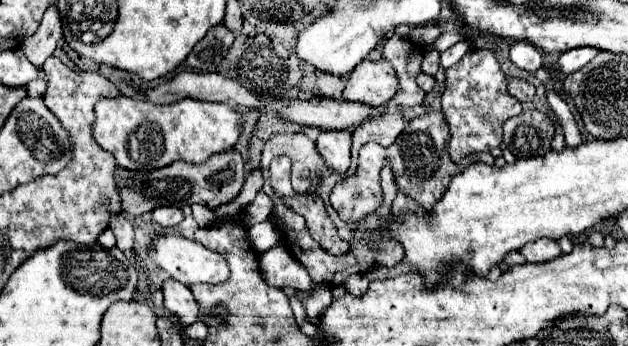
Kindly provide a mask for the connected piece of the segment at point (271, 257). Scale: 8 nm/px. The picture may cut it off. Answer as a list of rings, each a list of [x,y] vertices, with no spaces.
[[[282,245],[274,246],[260,255],[260,271],[266,283],[280,289],[294,287],[308,291],[312,285],[316,285],[304,271],[304,267],[296,261],[296,257]]]

